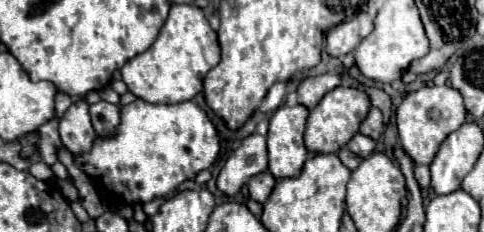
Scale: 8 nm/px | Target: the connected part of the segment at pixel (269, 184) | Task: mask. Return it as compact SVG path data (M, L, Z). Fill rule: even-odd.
M264 170L264 172L256 174L256 176L252 176L252 180L248 182L250 198L256 200L256 202L260 202L260 204L264 204L264 202L268 200L268 196L270 196L274 184L276 184L276 178L274 178L268 170Z

